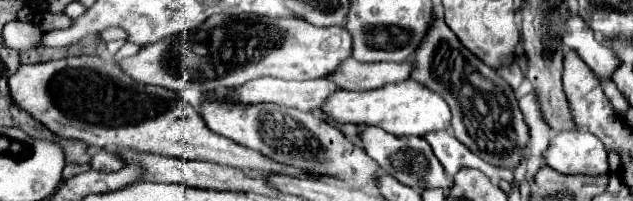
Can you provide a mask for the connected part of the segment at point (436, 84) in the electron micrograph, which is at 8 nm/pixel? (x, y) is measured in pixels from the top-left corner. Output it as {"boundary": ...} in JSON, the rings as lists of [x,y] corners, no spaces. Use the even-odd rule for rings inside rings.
{"boundary":[[[436,17],[426,39],[418,47],[418,51],[414,55],[414,65],[416,65],[416,69],[412,73],[412,79],[416,79],[416,81],[424,83],[426,87],[430,87],[432,91],[440,93],[444,97],[444,101],[450,105],[452,129],[454,129],[454,135],[458,141],[462,141],[476,155],[482,155],[482,159],[492,165],[506,167],[506,169],[518,167],[518,163],[522,159],[522,151],[524,151],[530,135],[528,135],[528,127],[524,123],[524,117],[522,117],[522,111],[518,107],[518,101],[514,97],[512,87],[494,69],[490,69],[486,63],[482,63],[466,47],[462,47],[462,43],[450,31],[450,27],[444,23],[442,17]]]}

